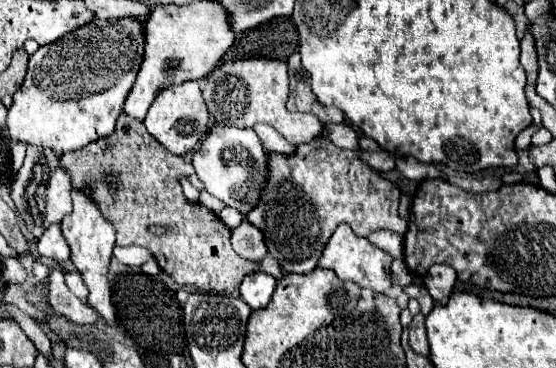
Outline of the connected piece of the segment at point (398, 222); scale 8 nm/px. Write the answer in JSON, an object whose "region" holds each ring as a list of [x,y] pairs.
{"region":[[[324,129],[314,141],[296,147],[292,155],[270,153],[268,159],[268,177],[262,187],[262,195],[258,205],[246,215],[248,221],[258,227],[264,235],[264,243],[270,255],[278,259],[282,273],[310,273],[318,267],[318,259],[322,247],[326,247],[330,235],[340,223],[348,223],[356,235],[368,237],[374,231],[388,229],[398,235],[406,233],[408,221],[398,215],[400,207],[400,189],[384,179],[376,169],[372,169],[366,161],[362,161],[358,151],[340,149],[332,143],[328,129]]]}

